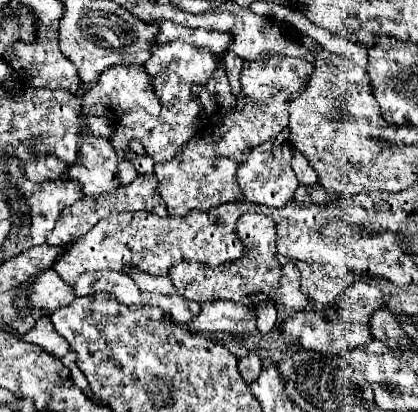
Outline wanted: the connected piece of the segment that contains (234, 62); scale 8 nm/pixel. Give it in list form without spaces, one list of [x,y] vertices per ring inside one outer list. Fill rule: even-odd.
[[[226,54],[226,56],[224,56],[224,62],[226,62],[226,74],[228,74],[228,82],[230,82],[230,86],[232,86],[232,93],[238,96],[238,94],[242,92],[242,86],[240,86],[240,72],[244,60],[238,58],[236,54]]]

